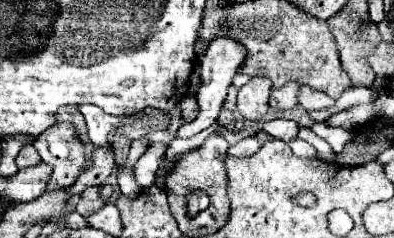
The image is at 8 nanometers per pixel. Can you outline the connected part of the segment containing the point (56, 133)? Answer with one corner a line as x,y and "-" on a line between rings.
59,123
45,129
33,143
41,159
53,167
47,191
63,189
75,183
75,179
87,169
85,145
75,137
71,123

